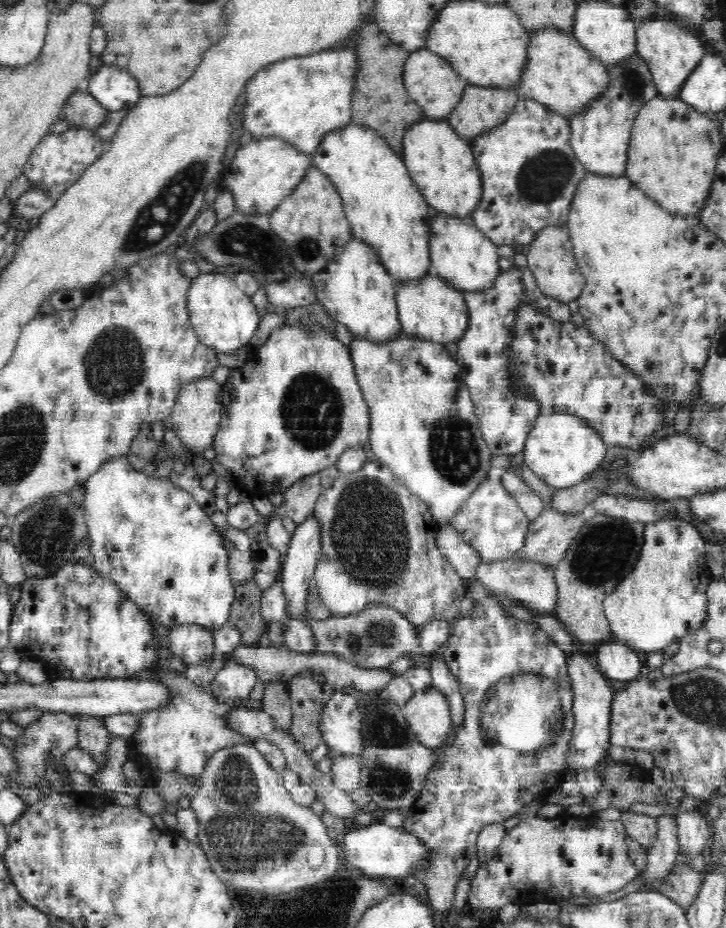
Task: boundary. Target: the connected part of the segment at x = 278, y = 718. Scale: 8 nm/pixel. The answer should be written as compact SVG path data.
M282 682L264 683L263 712L274 719L275 725L290 732L293 714L288 687Z

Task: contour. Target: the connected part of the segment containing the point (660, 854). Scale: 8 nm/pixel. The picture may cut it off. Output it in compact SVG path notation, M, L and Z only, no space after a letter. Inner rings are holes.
M666 815L656 818L656 821L658 834L652 847L647 850L646 871L638 874L638 878L645 878L648 882L668 876L679 856L676 818Z

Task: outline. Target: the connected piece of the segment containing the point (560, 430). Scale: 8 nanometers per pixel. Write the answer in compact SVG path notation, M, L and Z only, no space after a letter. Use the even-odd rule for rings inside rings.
M567 411L539 414L532 430L529 432L522 456L524 464L536 476L540 477L546 484L549 484L553 491L576 486L579 482L588 479L599 468L607 456L607 446L600 432L590 426L586 417L576 416L575 413Z

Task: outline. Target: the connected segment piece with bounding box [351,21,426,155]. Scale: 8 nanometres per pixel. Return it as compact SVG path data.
M374 22L365 24L356 36L358 54L358 72L356 72L353 90L353 126L371 128L381 136L399 155L403 152L404 133L423 121L424 111L411 100L403 85L403 70L409 57L406 49L394 44L390 37Z

